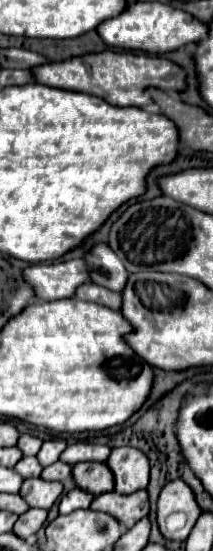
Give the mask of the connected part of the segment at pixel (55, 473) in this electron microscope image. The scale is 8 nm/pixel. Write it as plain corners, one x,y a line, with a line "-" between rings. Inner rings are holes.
61,460
55,462
55,464
51,464
51,466
47,466
43,470
43,474
41,474
43,480
59,480
59,482
67,480
69,476
71,476
71,466
65,464
65,462
61,462

